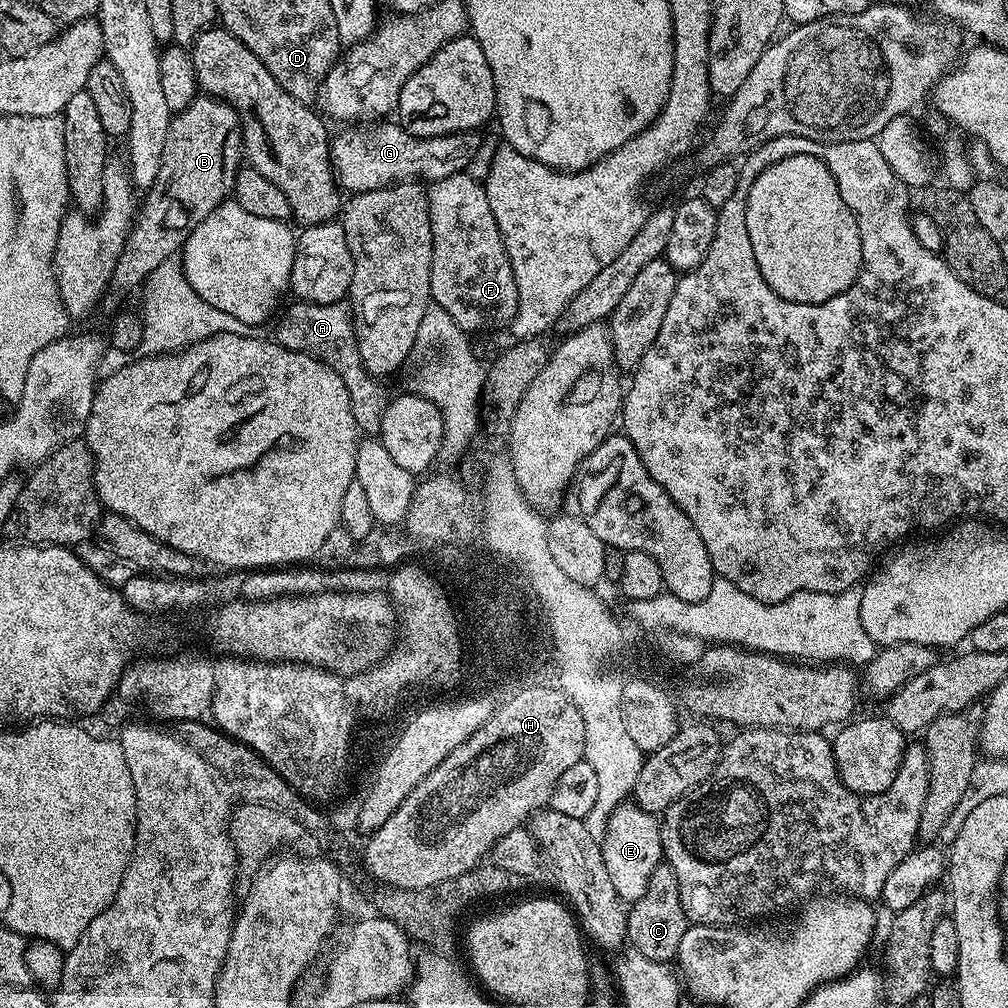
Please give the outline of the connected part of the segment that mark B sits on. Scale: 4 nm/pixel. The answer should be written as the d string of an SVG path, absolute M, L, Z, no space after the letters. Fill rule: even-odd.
M200 94L186 110L173 115L166 130L166 146L162 146L162 170L158 170L154 186L147 189L148 197L141 208L139 205L122 254L118 254L110 285L113 293L137 291L151 272L183 249L188 235L229 199L244 159L240 115L225 100Z

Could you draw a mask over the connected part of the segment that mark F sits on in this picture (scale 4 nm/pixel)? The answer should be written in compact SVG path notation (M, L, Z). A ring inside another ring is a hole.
M467 172L450 174L450 178L435 181L428 188L428 205L432 215L432 274L430 286L432 298L437 307L446 310L464 332L475 334L487 328L504 328L511 325L518 310L518 286L514 270L506 252L504 239L494 220L490 198L486 198L483 183L469 176Z

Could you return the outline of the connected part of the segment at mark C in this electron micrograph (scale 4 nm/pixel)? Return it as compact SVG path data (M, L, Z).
M660 863L654 874L650 874L646 894L642 894L642 898L638 898L630 905L627 909L627 918L626 940L635 952L663 964L675 961L679 957L682 934L686 934L690 921L682 910L682 894L678 894L678 874L674 874L668 863Z

